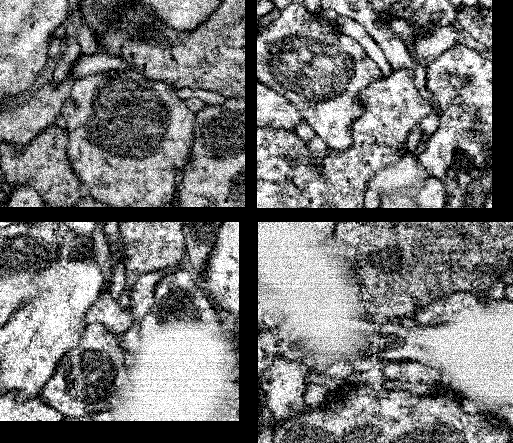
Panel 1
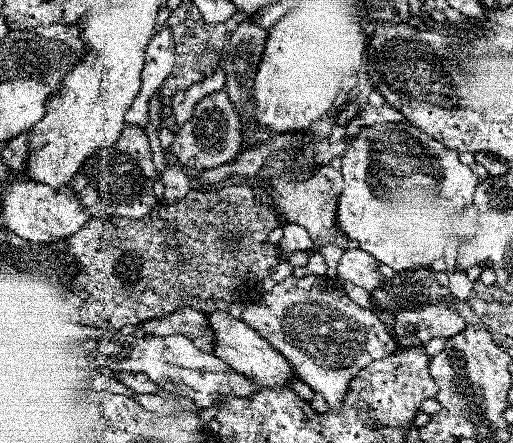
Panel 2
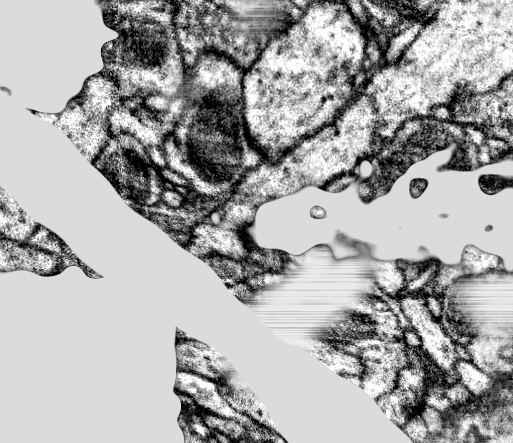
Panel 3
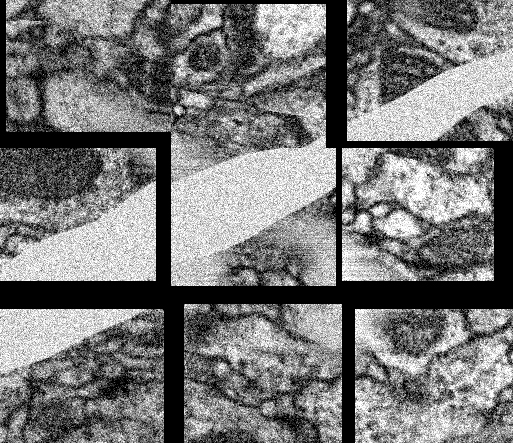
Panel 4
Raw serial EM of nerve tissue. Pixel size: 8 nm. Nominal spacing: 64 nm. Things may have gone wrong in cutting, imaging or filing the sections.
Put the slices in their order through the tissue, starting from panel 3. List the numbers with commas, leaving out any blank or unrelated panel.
3, 1, 2, 4

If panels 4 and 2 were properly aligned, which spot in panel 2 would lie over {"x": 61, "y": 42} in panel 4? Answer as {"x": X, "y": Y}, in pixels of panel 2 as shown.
{"x": 25, "y": 151}

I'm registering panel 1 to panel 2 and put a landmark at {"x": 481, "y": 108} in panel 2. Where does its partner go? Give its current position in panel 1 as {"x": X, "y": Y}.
{"x": 193, "y": 43}

